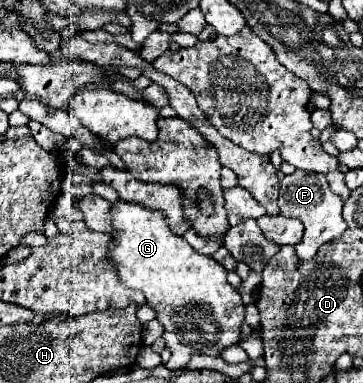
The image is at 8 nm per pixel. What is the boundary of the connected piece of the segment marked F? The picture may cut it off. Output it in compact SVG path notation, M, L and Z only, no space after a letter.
M295 171L291 175L287 175L281 181L281 195L279 195L279 209L283 215L289 217L297 217L303 221L305 225L305 235L303 241L299 245L295 245L297 257L301 261L311 261L317 253L317 249L327 243L337 239L345 229L347 223L343 221L341 209L343 209L343 201L339 199L339 195L335 195L329 189L327 177L323 177L321 173L303 173L303 171Z

